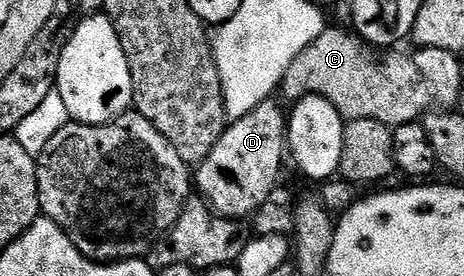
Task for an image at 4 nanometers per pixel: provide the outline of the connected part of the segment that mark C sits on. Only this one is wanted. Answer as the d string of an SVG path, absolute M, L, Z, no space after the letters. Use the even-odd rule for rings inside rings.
M328 27L297 55L281 79L280 95L285 95L289 102L305 96L319 96L326 105L334 107L345 122L374 120L394 129L400 124L420 121L430 109L432 96L422 83L412 57L394 51L386 53L384 60L377 62L360 50L360 43L352 33L346 32ZM409 84L413 84L413 92Z

